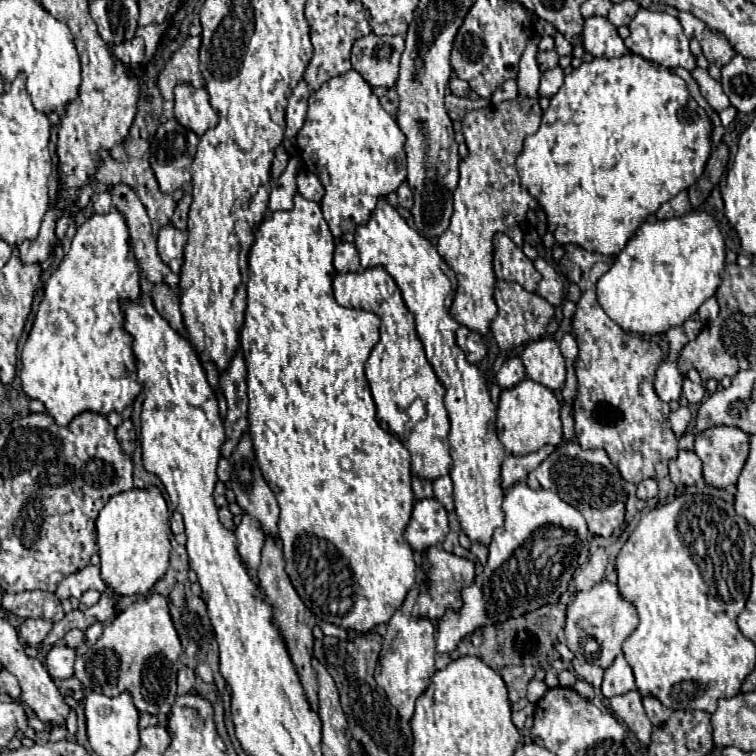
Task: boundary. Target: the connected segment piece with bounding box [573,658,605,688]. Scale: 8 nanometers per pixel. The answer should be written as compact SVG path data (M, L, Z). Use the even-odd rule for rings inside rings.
M573 660L573 670L577 672L577 676L589 684L593 684L593 688L601 688L601 682L603 682L603 668L601 666L593 666L593 664L587 664L587 662L581 662L581 660Z

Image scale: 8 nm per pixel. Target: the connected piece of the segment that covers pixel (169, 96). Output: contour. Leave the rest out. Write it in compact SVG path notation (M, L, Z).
M199 36L185 38L183 46L173 52L173 56L167 60L163 70L159 72L157 86L165 100L173 100L173 88L177 84L191 84L195 88L203 88L205 80L199 72Z

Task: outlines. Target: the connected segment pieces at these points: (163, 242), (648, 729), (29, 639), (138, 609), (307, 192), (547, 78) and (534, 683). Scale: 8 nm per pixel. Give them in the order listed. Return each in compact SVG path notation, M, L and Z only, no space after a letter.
M171 224L159 230L159 238L157 238L159 256L175 274L181 272L185 260L185 244L187 244L187 234L173 228Z
M637 690L621 694L621 696L613 696L609 700L609 708L613 714L617 714L619 718L623 718L625 726L639 738L639 742L643 746L649 744L651 732L653 732L653 724L647 718L643 704L641 704L641 694Z
M27 618L21 626L19 626L19 636L29 644L29 646L39 646L45 636L51 632L53 622L43 620L43 618Z
M153 594L149 598L139 598L139 602L129 604L127 610L123 610L101 634L101 638L95 642L87 654L79 656L75 660L75 678L93 692L101 692L109 698L119 696L121 692L129 692L133 696L135 708L139 712L147 712L151 716L163 716L171 712L171 706L177 696L177 658L181 654L181 642L173 628L167 600L159 594Z
M299 172L297 186L299 186L299 194L303 198L313 200L313 202L321 202L321 198L323 198L323 184L317 178L317 174L313 174L313 172Z
M557 66L557 68L551 68L547 72L543 72L541 76L541 88L539 88L539 94L541 96L547 96L551 98L561 86L563 86L563 68Z
M533 678L531 682L529 682L529 686L527 686L527 700L529 702L537 702L545 692L547 692L549 688L547 688L547 684L543 682L543 680L537 680L537 678Z

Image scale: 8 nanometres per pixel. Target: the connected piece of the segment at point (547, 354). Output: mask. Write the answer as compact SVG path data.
M553 338L529 342L521 352L521 358L531 380L549 390L561 390L565 386L565 358Z

